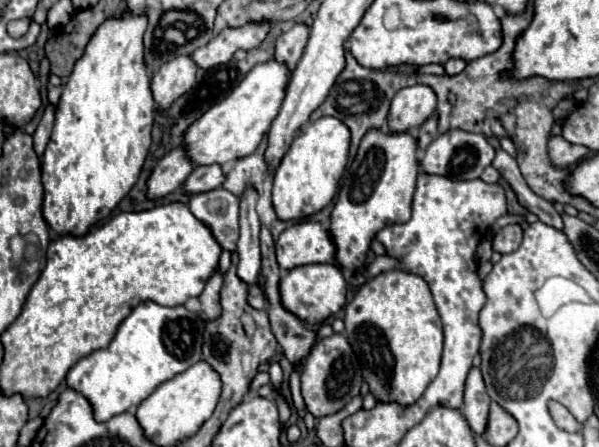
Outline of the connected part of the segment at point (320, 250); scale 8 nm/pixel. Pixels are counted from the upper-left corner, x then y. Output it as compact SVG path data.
M301 221L287 227L275 243L281 269L309 263L335 263L335 243L317 221Z

